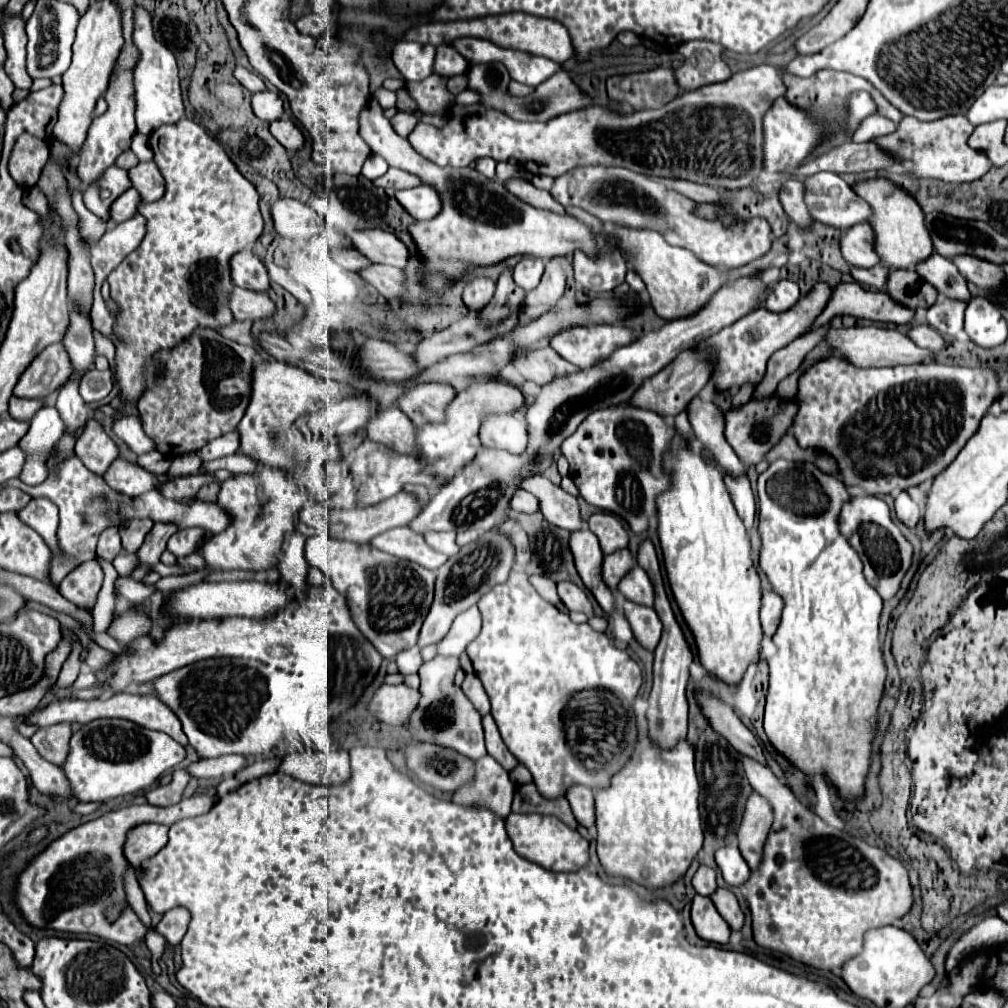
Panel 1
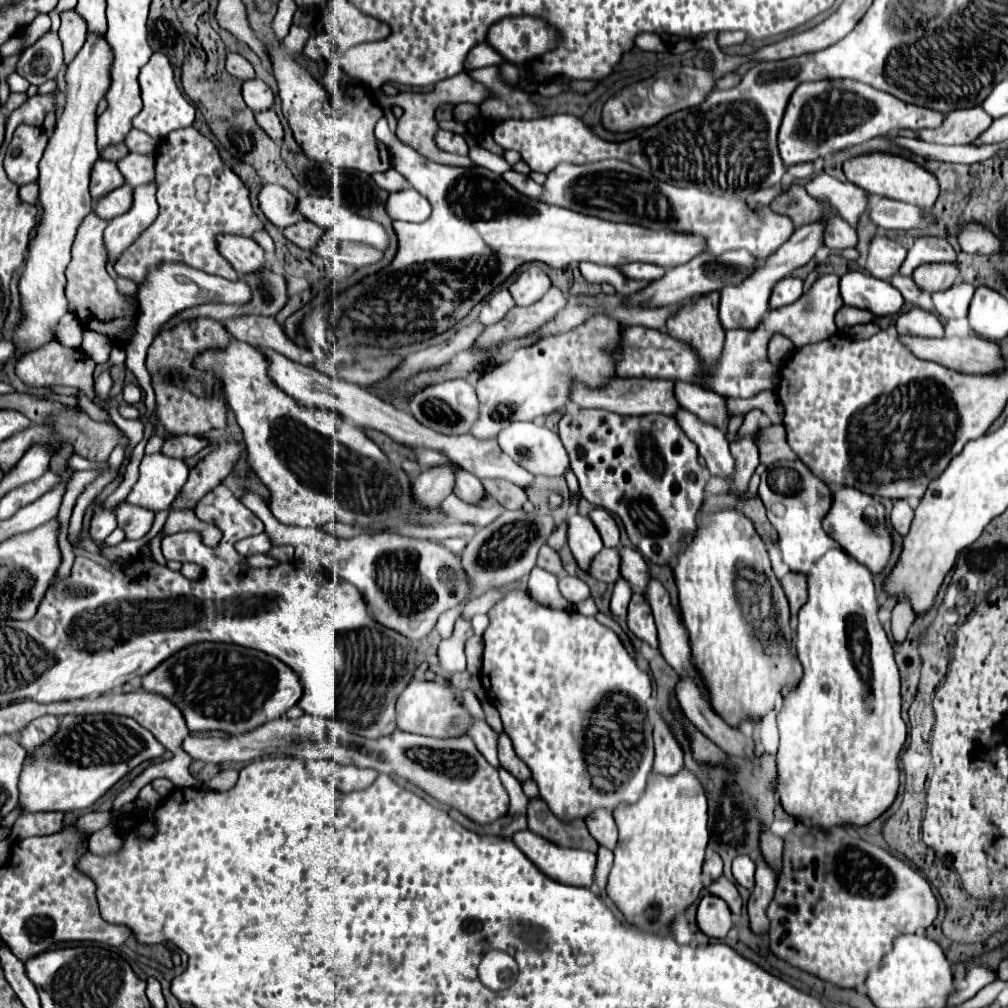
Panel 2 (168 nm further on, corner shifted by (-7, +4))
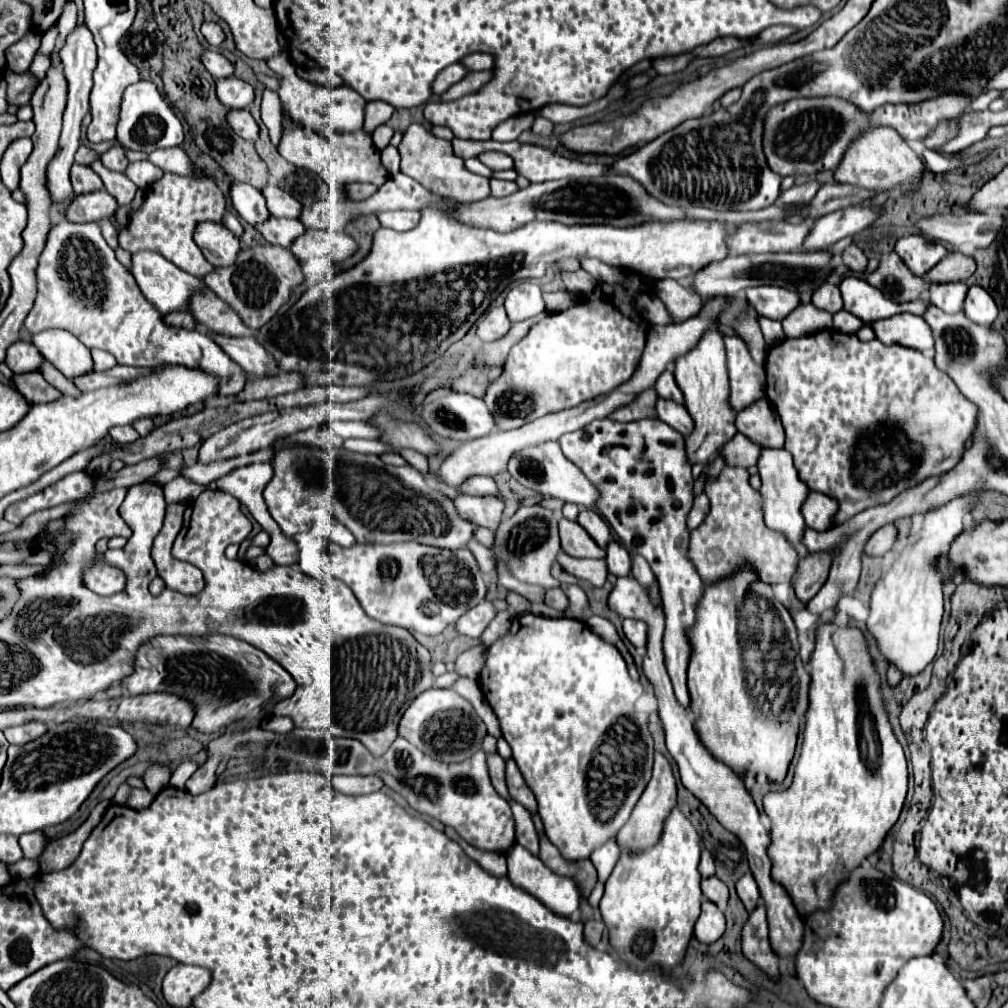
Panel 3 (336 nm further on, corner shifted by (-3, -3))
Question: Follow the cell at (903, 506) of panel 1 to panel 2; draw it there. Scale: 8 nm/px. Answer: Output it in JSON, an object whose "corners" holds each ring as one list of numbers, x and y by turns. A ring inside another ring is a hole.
{"corners":[[897,499,895,505,893,505,893,511,891,511,893,529,895,529,897,533,901,533,901,535,907,535,913,517,915,517,915,511,913,511,913,507,909,505,909,501,907,501,907,499]]}

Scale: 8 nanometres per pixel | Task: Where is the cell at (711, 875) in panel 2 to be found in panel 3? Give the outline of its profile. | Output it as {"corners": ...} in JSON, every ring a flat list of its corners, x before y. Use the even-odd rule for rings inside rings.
{"corners":[[703,848,703,852,701,852,699,872,701,872,701,876,703,876,703,878,707,878,707,876,713,876,713,874,715,874,715,862,713,862,713,858,711,858,709,850,705,850,705,848]]}

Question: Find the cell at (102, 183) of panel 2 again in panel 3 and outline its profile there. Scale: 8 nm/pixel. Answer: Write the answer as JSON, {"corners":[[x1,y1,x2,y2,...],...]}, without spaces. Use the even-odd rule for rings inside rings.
{"corners":[[83,164,71,166,71,184,73,184,75,194,87,194,87,192,103,190,101,178,89,166,83,166]]}

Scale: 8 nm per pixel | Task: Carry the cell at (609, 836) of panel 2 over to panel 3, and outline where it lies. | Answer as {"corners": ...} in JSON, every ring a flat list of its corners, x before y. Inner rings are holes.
{"corners":[[609,840,605,846,597,848,593,854,591,854,591,862,593,866,597,868,597,876,599,876,599,882,607,882,609,874,613,872,617,860,619,860,621,852,619,852,619,846,615,840]]}

